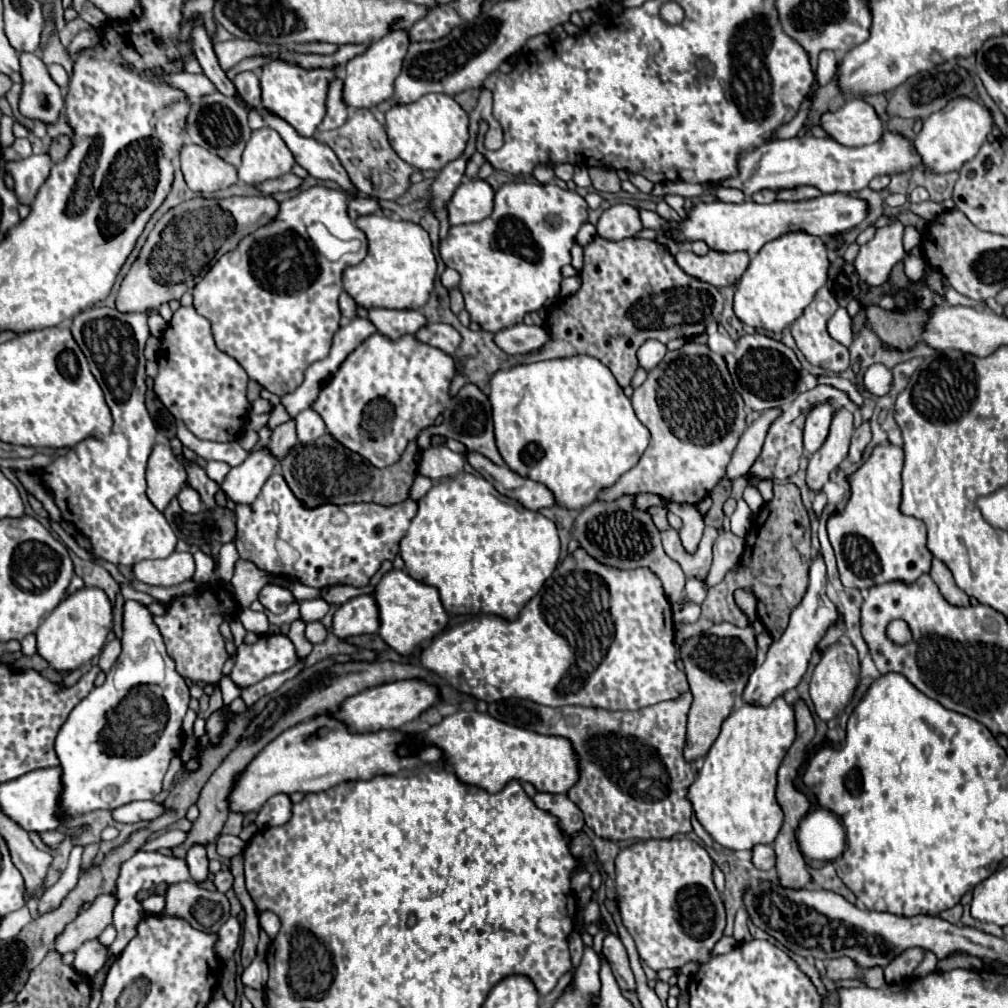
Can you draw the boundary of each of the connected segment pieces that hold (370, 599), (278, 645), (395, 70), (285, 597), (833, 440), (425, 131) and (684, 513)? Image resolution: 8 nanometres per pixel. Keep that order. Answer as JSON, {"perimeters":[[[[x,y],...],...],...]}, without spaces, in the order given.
{"perimeters":[[[[361,595],[341,605],[333,617],[333,633],[351,637],[379,631],[379,607],[373,595]]],[[[267,633],[255,643],[241,643],[237,647],[237,663],[229,677],[237,687],[245,689],[273,673],[287,671],[297,661],[295,645],[287,635]]],[[[391,31],[389,35],[381,37],[379,41],[371,43],[363,55],[353,57],[345,67],[345,87],[343,87],[343,101],[355,109],[373,109],[383,101],[393,97],[395,79],[401,73],[401,65],[407,53],[407,31]]],[[[265,585],[259,591],[259,597],[257,599],[271,613],[283,613],[287,609],[287,605],[295,601],[295,597],[291,595],[291,591],[285,589],[285,587],[279,587],[279,585]]],[[[839,409],[831,423],[827,441],[809,459],[807,485],[813,493],[823,489],[823,485],[829,481],[831,471],[835,471],[841,465],[841,461],[847,457],[851,435],[853,435],[853,415],[847,409]]],[[[423,95],[413,103],[397,103],[385,113],[385,131],[393,151],[409,165],[421,171],[441,171],[449,161],[459,157],[469,139],[469,117],[451,95]]],[[[669,505],[669,511],[683,519],[683,529],[679,531],[679,537],[685,551],[693,555],[699,547],[699,541],[703,537],[703,527],[705,527],[701,521],[701,513],[693,505]]]]}

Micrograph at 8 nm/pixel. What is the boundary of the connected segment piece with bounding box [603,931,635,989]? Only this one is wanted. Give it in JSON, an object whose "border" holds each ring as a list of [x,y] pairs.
{"border":[[[611,931],[603,939],[603,955],[609,961],[619,987],[621,989],[635,989],[635,977],[633,977],[633,971],[629,967],[627,951],[625,951],[621,939]]]}

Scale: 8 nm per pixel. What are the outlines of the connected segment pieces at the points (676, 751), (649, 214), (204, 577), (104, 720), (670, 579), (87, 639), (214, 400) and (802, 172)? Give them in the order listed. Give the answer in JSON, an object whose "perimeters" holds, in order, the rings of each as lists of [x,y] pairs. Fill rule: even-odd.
{"perimeters":[[[[681,693],[677,699],[661,701],[657,705],[637,709],[637,711],[607,711],[607,709],[585,709],[579,705],[567,707],[545,707],[523,699],[505,699],[489,705],[489,715],[523,729],[531,729],[543,735],[561,735],[575,743],[583,773],[579,785],[575,785],[567,797],[583,811],[585,823],[595,831],[595,835],[611,841],[631,841],[631,839],[671,839],[675,835],[691,833],[693,807],[687,801],[687,789],[695,781],[691,773],[691,763],[683,757],[685,745],[685,723],[691,707],[691,693]]],[[[639,210],[643,223],[643,228],[663,230],[669,226],[669,222],[660,217],[656,212],[648,210]]],[[[201,550],[196,552],[195,575],[193,581],[197,584],[207,583],[214,570],[214,561],[211,557],[205,555]]],[[[125,601],[123,605],[123,637],[121,637],[121,655],[119,655],[119,661],[117,665],[107,673],[107,679],[101,687],[95,687],[69,715],[69,719],[65,721],[65,725],[61,727],[59,735],[57,735],[57,741],[55,741],[55,753],[61,761],[61,767],[63,767],[63,797],[59,801],[59,817],[61,819],[67,819],[67,817],[77,817],[77,815],[85,815],[85,813],[91,813],[91,811],[97,811],[97,809],[117,809],[121,805],[127,805],[131,801],[139,801],[139,799],[153,799],[155,795],[161,793],[161,781],[169,769],[169,763],[175,755],[179,755],[181,751],[181,721],[187,713],[187,707],[189,707],[189,687],[185,683],[185,679],[175,671],[175,661],[167,655],[165,651],[165,643],[163,643],[163,637],[161,637],[161,631],[159,627],[155,625],[155,619],[153,619],[153,613],[149,611],[147,605],[143,605],[141,601]],[[145,639],[151,639],[157,647],[157,651],[163,655],[163,661],[165,661],[165,675],[163,675],[163,681],[157,683],[157,689],[149,691],[153,695],[147,695],[147,705],[141,705],[137,707],[137,713],[141,713],[141,721],[145,721],[145,725],[141,725],[141,729],[129,729],[129,727],[123,727],[123,733],[125,737],[119,737],[119,739],[125,739],[125,741],[101,741],[103,733],[113,733],[113,731],[121,731],[121,729],[111,729],[109,727],[109,715],[113,713],[115,717],[115,709],[123,703],[123,697],[119,695],[117,687],[115,687],[115,671],[123,665],[125,657],[131,653],[131,649],[135,649],[135,645],[141,645]]],[[[631,495],[621,497],[613,503],[595,501],[589,507],[585,507],[575,521],[575,539],[579,539],[579,545],[587,549],[587,553],[591,553],[597,561],[603,561],[605,565],[615,565],[619,569],[649,567],[663,581],[663,589],[669,601],[683,599],[685,573],[681,565],[667,557],[667,553],[661,549],[661,537],[651,517],[647,517],[645,511],[633,507]]],[[[83,587],[67,595],[57,609],[37,629],[37,653],[51,663],[57,671],[73,671],[85,661],[101,653],[105,639],[111,631],[113,605],[107,593],[99,587]]],[[[181,307],[179,311],[173,313],[171,323],[161,337],[161,349],[157,357],[159,357],[159,373],[153,379],[155,381],[153,391],[155,397],[165,405],[165,409],[177,421],[183,421],[185,427],[199,439],[221,443],[239,441],[249,417],[249,401],[245,397],[243,387],[243,367],[233,357],[215,347],[211,323],[205,317],[201,317],[193,307]]],[[[885,129],[881,139],[863,145],[863,147],[845,147],[835,139],[819,139],[813,135],[793,137],[793,139],[777,139],[767,145],[745,151],[737,159],[737,175],[727,177],[717,183],[709,183],[713,189],[733,187],[741,189],[745,197],[751,197],[763,189],[795,189],[799,185],[813,185],[823,193],[855,193],[869,185],[871,179],[881,175],[901,175],[911,169],[925,169],[923,159],[915,149],[913,139],[907,139],[903,133],[895,133]]]]}

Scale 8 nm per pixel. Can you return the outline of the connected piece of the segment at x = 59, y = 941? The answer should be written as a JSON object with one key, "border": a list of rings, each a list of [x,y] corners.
{"border":[[[99,895],[93,905],[83,911],[75,921],[71,921],[63,933],[59,933],[53,941],[53,949],[59,955],[65,955],[69,951],[79,949],[79,945],[87,939],[97,939],[99,933],[111,925],[111,913],[115,907],[115,897],[111,895]]]}

